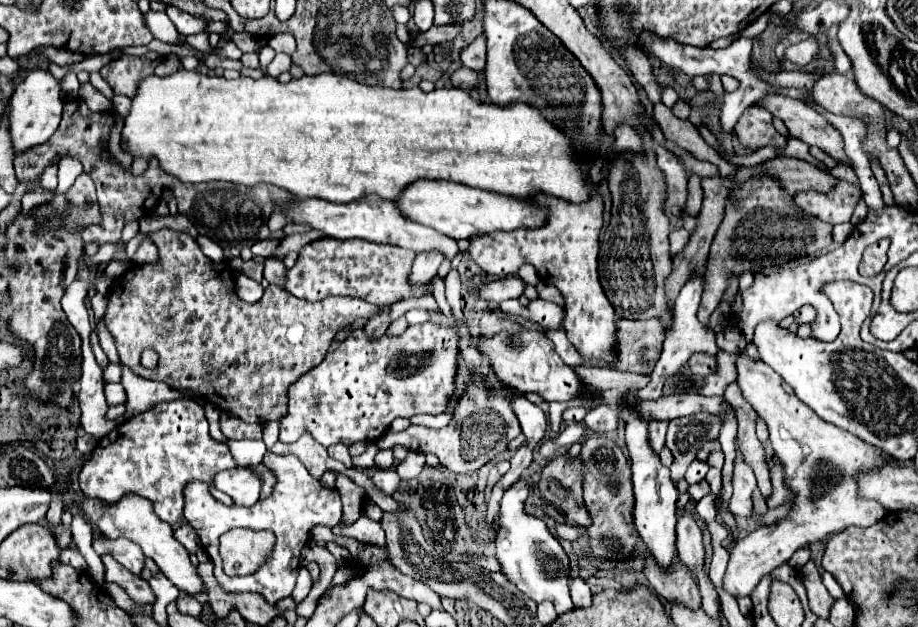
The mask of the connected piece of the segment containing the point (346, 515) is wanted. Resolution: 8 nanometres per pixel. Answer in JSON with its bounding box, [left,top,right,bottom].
[335,474,367,526]

